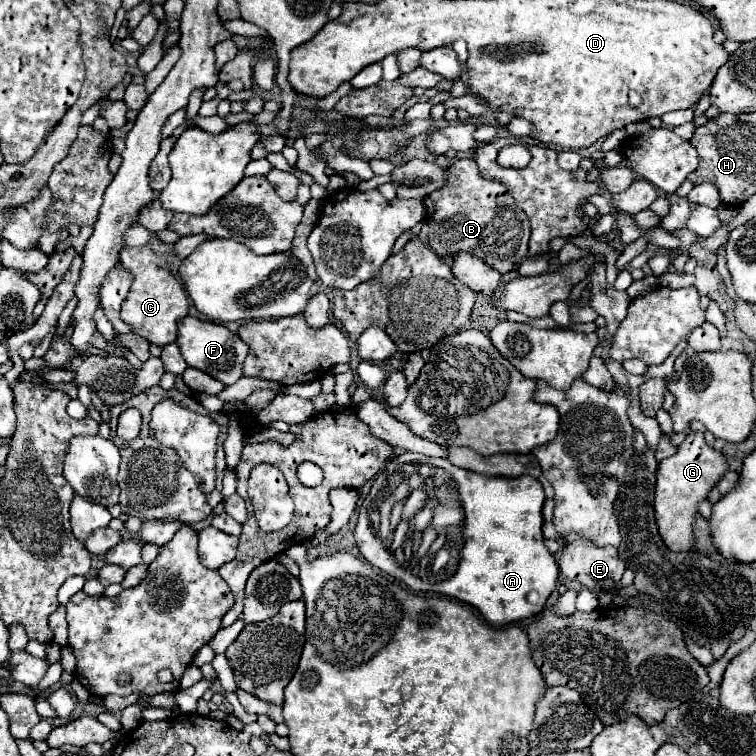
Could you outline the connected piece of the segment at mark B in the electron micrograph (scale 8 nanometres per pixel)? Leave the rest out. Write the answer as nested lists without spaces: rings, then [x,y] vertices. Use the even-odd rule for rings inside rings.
[[[461,158],[447,166],[447,182],[423,200],[427,208],[427,244],[437,256],[451,258],[457,252],[469,252],[501,274],[513,272],[527,260],[527,242],[531,236],[529,218],[517,208],[505,184],[481,176],[473,158]]]

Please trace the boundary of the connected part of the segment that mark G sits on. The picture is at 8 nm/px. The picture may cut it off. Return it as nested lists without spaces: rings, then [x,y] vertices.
[[[689,432],[679,450],[659,462],[657,484],[655,484],[655,520],[659,536],[665,546],[673,552],[687,552],[693,546],[693,518],[697,514],[697,504],[707,498],[709,490],[719,482],[719,478],[729,470],[725,456],[709,448],[703,440],[703,432]]]

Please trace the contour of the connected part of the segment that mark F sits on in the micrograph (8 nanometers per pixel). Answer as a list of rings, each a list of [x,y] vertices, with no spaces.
[[[185,316],[179,320],[177,324],[179,334],[177,334],[177,346],[181,350],[181,356],[185,358],[189,368],[197,368],[201,372],[207,372],[209,376],[221,380],[223,384],[235,384],[243,372],[243,360],[249,352],[247,344],[233,332],[229,332],[223,324],[215,324],[215,322],[203,322],[199,318],[193,316]]]

